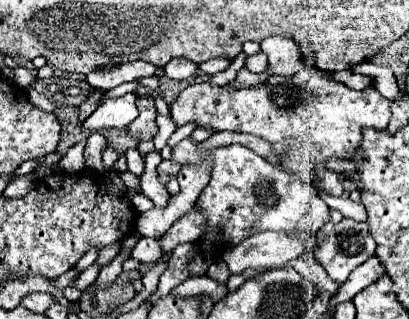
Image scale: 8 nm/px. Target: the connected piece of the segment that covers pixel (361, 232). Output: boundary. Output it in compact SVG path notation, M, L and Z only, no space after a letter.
M344 218L338 224L328 222L318 230L318 248L314 250L314 260L320 262L324 266L324 270L328 272L328 276L338 284L346 282L348 274L354 268L358 268L360 264L364 264L366 260L370 260L374 254L376 254L376 242L372 242L366 222L356 222L356 220Z

